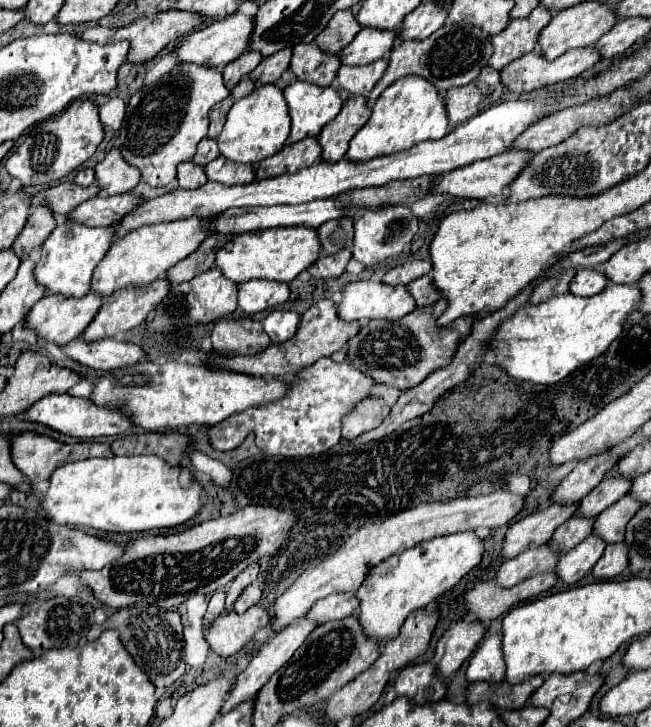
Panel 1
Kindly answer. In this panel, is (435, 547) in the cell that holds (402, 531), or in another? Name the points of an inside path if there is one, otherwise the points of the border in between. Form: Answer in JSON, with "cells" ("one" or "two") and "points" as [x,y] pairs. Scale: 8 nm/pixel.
{"cells":"two","points":[[380,564],[380,562],[389,558],[392,554],[399,554],[401,551],[413,548],[421,541],[470,529]]}

